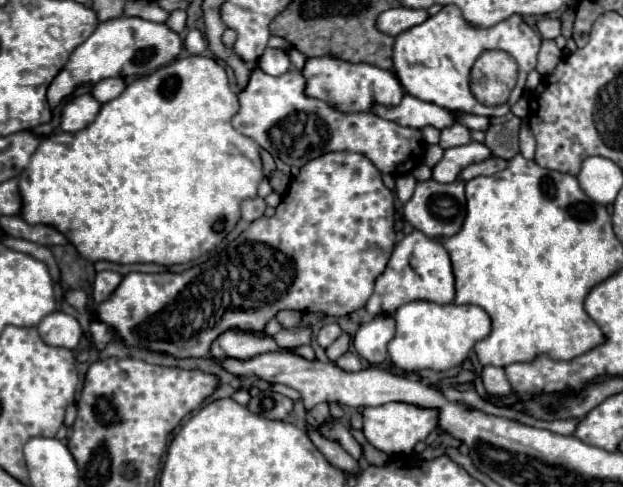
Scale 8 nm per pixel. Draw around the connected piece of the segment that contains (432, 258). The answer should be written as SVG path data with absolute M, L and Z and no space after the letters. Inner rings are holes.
M413 230L405 242L401 242L399 250L395 252L393 260L393 270L391 266L387 268L387 272L381 272L375 280L375 292L373 296L367 300L365 310L369 314L395 314L395 310L399 306L403 306L405 302L413 302L413 300L431 300L435 304L451 304L453 296L455 296L455 282L453 282L453 272L451 272L451 260L447 250L443 248L443 244L433 242L431 238L427 238L423 232ZM409 252L407 258L407 266L399 266L399 258L405 260L405 256L397 256Z

